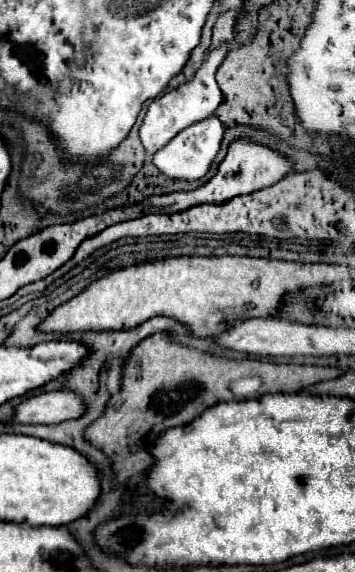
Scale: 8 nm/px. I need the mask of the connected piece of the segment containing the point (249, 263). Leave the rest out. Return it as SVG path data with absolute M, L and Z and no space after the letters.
M171 256L171 258L125 266L101 276L99 280L91 282L81 294L57 306L37 326L37 330L41 332L57 330L59 334L131 330L153 316L167 316L185 324L193 336L207 338L207 336L217 336L221 330L225 330L227 320L271 316L285 292L295 292L297 288L303 288L303 286L329 284L337 280L337 276L339 276L339 266L333 266L333 264L301 264L301 262L283 262L283 260L249 258L249 256Z

